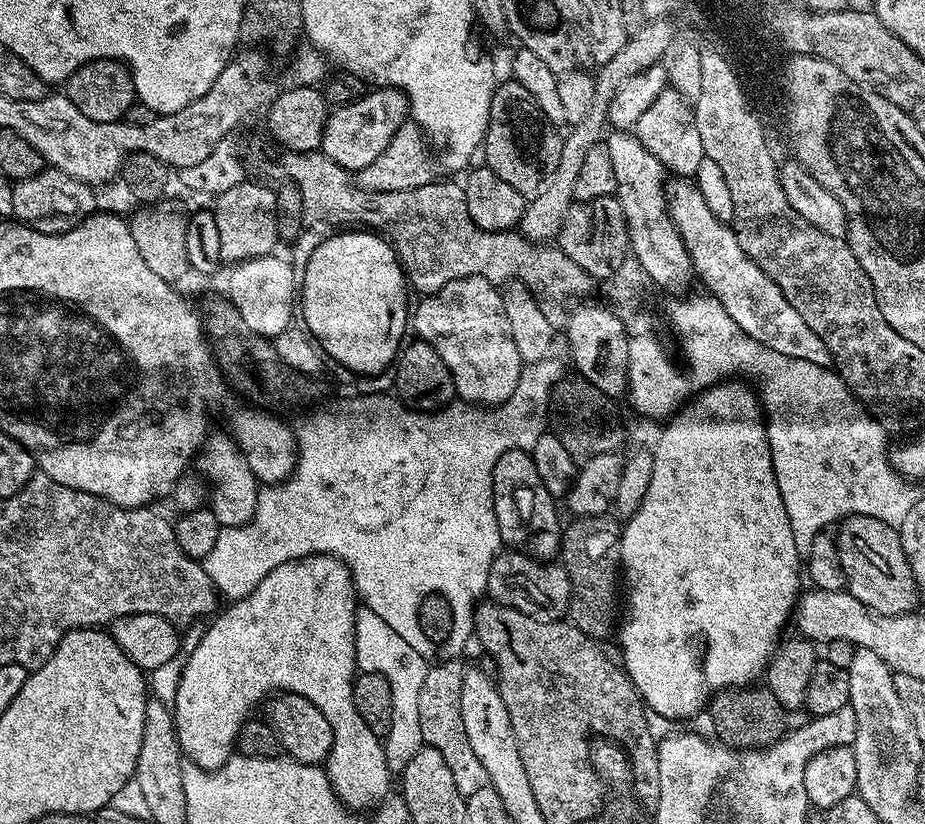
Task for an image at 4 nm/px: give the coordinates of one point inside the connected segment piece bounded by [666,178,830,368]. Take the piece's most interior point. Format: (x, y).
(748, 295)

